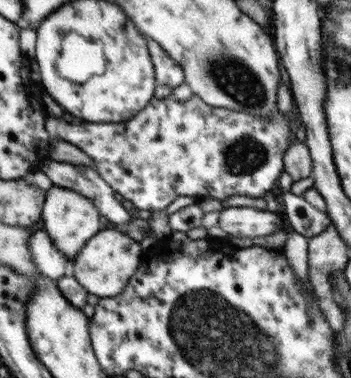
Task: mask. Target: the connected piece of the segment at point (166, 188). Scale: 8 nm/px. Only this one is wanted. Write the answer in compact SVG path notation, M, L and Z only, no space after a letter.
M192 95L186 101L178 101L173 97L164 97L160 100L156 97L147 104L146 108L143 108L136 116L133 116L130 120L120 123L86 123L76 122L68 123L62 118L50 117L48 115L45 127L52 137L56 137L57 140L62 140L77 146L82 149L93 160L93 169L108 183L108 186L112 188L114 192L118 192L124 198L124 202L127 203L133 211L135 210L149 210L156 212L157 210L165 210L166 207L178 196L193 196L195 198L200 197L212 197L216 200L223 201L230 196L250 196L250 198L263 197L268 191L273 191L277 188L280 174L284 171L283 158L286 149L291 145L290 142L290 117L286 114L282 114L280 111L273 116L267 116L267 118L260 118L259 116L252 116L245 112L238 112L236 110L230 110L228 108L212 107L206 104L199 96Z

